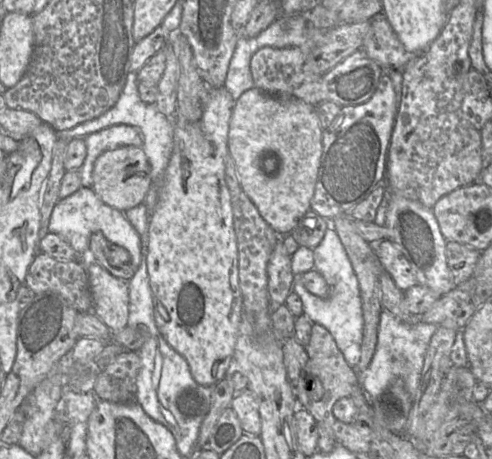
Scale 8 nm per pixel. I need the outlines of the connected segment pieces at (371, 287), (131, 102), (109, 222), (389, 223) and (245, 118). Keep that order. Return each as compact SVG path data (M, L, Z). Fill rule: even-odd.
M345 213L331 220L331 222L329 222L328 228L334 228L335 232L339 236L359 284L364 327L360 360L354 369L358 374L360 374L369 366L374 355L377 343L380 314L382 313L383 308L380 302L380 264L374 252L374 246L366 242L361 236L356 233L354 222L355 219L353 219L349 213Z
M129 72L126 83L122 89L120 97L116 104L108 111L97 118L86 121L75 126L72 129L57 132L59 138L71 140L77 137L86 137L89 134L98 132L102 129L114 126L117 124L125 124L135 127L139 130L143 137L142 148L147 156L150 165L151 186L146 195L145 201L149 214L154 210L158 199L159 183L162 180L163 174L169 164L173 151L173 135L174 135L174 119L166 117L158 111L155 104L146 104L140 97L138 92L138 79L136 72Z
M82 186L72 195L60 199L52 211L48 231L67 241L80 257L89 256L90 237L94 232L101 231L108 242L119 245L130 253L130 265L134 270L141 264L140 235L124 212L105 204L92 188Z
M391 194L386 212L387 239L392 241L404 254L416 275L418 285L424 285L445 295L456 285L446 260L446 239L443 237L432 209L401 196Z
M251 88L251 89L249 89L249 90L247 90L247 91L245 91L245 92L244 92L244 93L243 93L243 94L242 94L242 95L241 95L241 96L240 96L240 97L239 97L239 98L238 98L238 99L237 99L237 100L236 100L236 101L235 101L235 104L234 104L234 107L233 107L233 111L232 111L232 116L231 116L231 119L230 119L230 122L229 122L229 132L228 132L228 151L229 151L229 154L230 154L230 156L231 156L231 157L232 157L232 159L233 159L233 161L234 161L234 163L235 163L235 167L236 167L236 172L237 172L237 176L238 176L238 180L239 180L239 183L240 183L240 186L241 186L241 188L242 188L242 190L243 190L243 191L244 191L244 193L245 193L245 194L246 194L246 195L247 195L247 196L248 196L248 197L249 197L249 199L250 199L250 200L251 200L251 201L252 201L252 202L253 202L253 204L254 204L254 205L255 205L255 206L256 206L256 208L257 208L257 210L258 210L258 211L259 211L259 213L260 213L260 215L261 215L261 217L262 217L262 218L263 218L263 219L264 219L264 220L265 220L265 221L266 221L266 222L267 222L267 223L268 223L268 224L269 224L269 226L270 226L270 227L271 227L271 228L272 228L272 229L273 229L273 230L274 230L274 231L275 231L275 232L276 232L276 233L277 233L277 234L278 234L278 235L279 235L279 236L285 236L285 235L287 235L287 234L290 234L290 233L291 233L291 232L292 232L292 230L293 230L293 229L294 229L294 228L295 228L295 226L296 226L296 225L297 225L297 223L298 223L298 221L299 221L299 219L300 219L300 218L301 218L301 217L302 217L302 216L303 216L303 215L304 215L304 214L305 214L305 213L307 213L307 211L309 211L309 210L311 210L311 209L310 209L310 202L311 202L311 199L312 199L312 197L313 197L313 194L314 194L314 190L315 190L315 185L316 185L316 181L317 181L317 177L318 177L318 170L319 170L319 167L320 167L320 158L321 158L321 155L322 155L322 128L321 128L321 126L320 126L320 122L319 122L319 118L318 118L318 115L317 115L317 113L316 113L316 107L314 107L314 106L312 106L312 105L310 105L310 104L307 104L307 103L306 103L306 102L304 102L304 101L302 101L302 100L300 100L300 99L297 99L297 98L294 98L294 97L278 97L278 96L274 96L274 95L269 95L269 94L267 94L267 93L265 93L265 92L263 92L263 91L262 91L262 90L260 90L260 89L258 89L258 88ZM273 160L276 160L276 161L277 161L277 167L276 167L276 169L275 169L275 171L274 171L274 172L273 172L273 173L271 173L271 174L268 174L268 173L267 173L267 172L265 172L265 170L264 170L264 169L263 169L263 164L262 164L262 161L263 161L263 163L264 163L264 166L265 166L265 164L266 164L266 162L267 162L267 161L271 161L271 162L273 162Z

